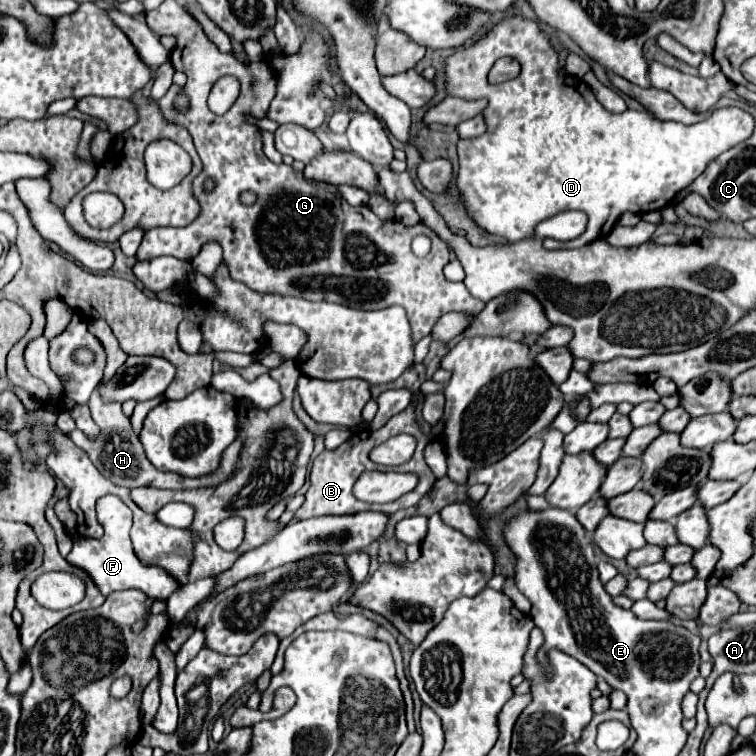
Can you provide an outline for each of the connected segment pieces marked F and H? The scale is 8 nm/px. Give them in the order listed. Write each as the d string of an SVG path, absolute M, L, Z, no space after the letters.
M104 495L96 503L96 513L98 513L98 521L104 527L104 537L100 539L76 537L72 551L68 553L66 559L72 565L88 571L88 575L104 595L110 595L114 591L124 591L124 589L140 589L150 599L166 601L178 589L178 583L174 583L174 579L170 579L170 575L162 571L162 567L146 567L134 555L132 541L130 541L132 511L128 509L128 505L116 495Z
M96 385L90 401L88 401L88 407L92 411L92 419L94 423L100 427L100 433L96 439L90 439L84 431L80 429L74 429L70 433L70 439L82 449L88 453L90 461L96 465L96 469L106 477L110 479L112 483L120 485L120 487L128 487L128 489L134 489L134 487L158 487L158 489L196 489L196 487L208 487L208 485L218 485L222 483L224 479L228 479L236 467L236 459L238 459L238 453L240 453L240 445L242 441L236 439L220 457L220 465L216 471L208 473L208 475L202 475L202 477L182 477L178 473L166 473L166 471L158 471L146 457L144 453L144 447L138 439L138 435L134 433L132 429L132 421L128 415L124 415L122 411L122 403L118 401L104 401L100 397L100 387Z

